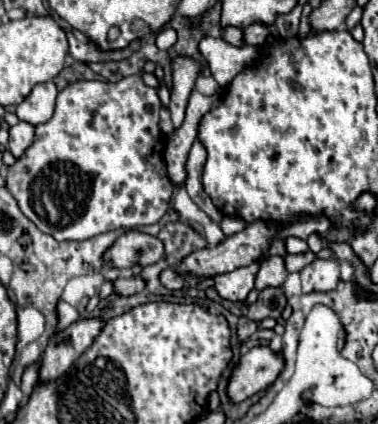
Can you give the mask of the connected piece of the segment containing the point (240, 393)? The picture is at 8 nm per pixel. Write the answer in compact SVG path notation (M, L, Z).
M266 345L252 347L246 355L240 357L240 363L236 365L228 383L228 395L232 403L250 399L258 391L270 387L280 375L282 367L284 363L280 353L272 351Z

